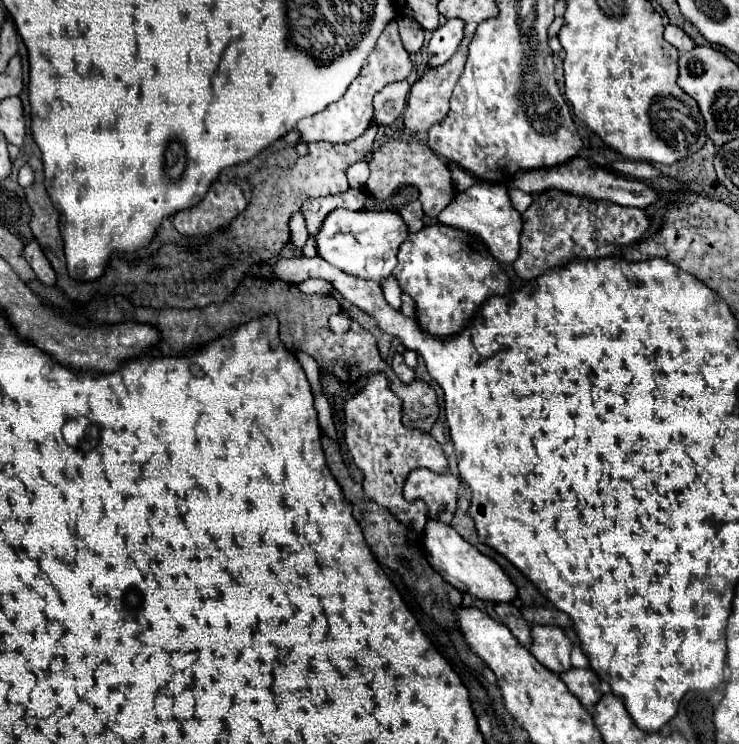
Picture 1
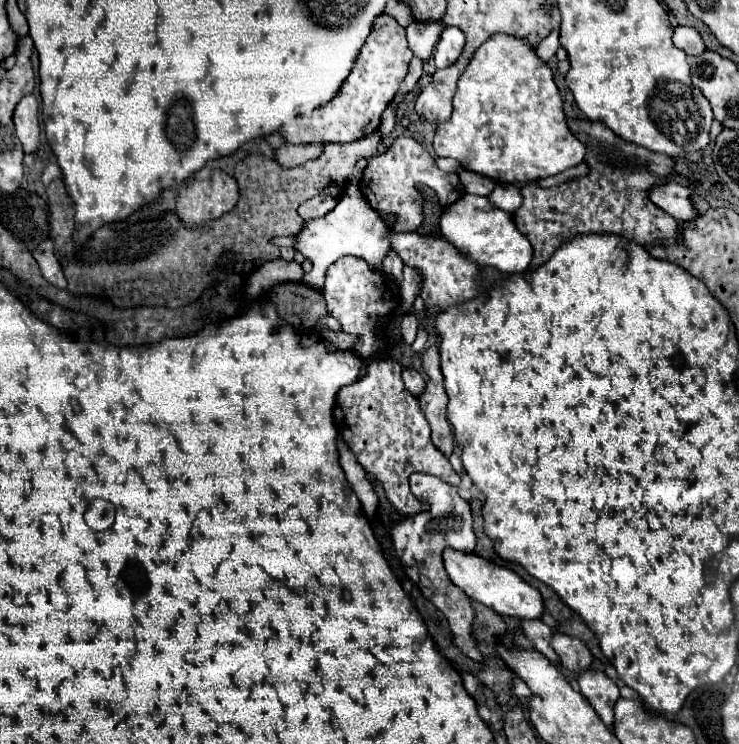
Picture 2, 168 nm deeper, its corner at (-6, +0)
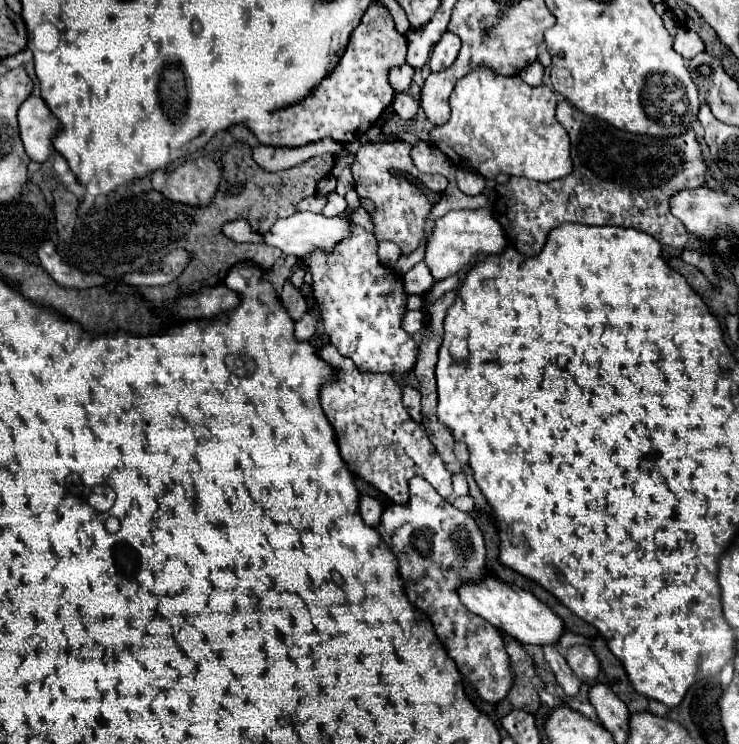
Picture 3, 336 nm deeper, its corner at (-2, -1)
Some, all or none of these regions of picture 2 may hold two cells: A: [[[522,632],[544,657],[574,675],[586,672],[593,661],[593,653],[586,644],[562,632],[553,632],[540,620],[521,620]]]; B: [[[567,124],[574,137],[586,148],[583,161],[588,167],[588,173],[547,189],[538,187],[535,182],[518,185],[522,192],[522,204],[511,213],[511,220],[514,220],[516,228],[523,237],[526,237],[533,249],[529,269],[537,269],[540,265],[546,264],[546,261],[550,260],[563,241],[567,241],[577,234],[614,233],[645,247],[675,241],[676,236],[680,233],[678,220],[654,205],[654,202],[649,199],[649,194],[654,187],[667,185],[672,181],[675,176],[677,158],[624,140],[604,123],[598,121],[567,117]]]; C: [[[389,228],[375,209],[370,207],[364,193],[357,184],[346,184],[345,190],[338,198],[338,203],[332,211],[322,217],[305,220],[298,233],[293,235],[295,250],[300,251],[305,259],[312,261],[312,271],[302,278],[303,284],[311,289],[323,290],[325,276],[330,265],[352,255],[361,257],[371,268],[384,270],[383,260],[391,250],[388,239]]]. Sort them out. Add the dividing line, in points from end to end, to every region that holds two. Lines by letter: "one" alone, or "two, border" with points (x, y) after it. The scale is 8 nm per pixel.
A: two, border (553, 632), (550, 646), (558, 657), (558, 663)
B: one
C: one

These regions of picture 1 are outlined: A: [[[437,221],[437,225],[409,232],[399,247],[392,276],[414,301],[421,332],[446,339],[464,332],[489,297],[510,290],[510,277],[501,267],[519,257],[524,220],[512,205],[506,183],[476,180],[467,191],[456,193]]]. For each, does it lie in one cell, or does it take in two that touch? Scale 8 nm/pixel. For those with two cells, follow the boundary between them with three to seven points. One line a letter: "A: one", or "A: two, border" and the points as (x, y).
A: two, border (439, 224), (447, 224), (474, 233), (483, 241), (489, 252), (501, 265)

